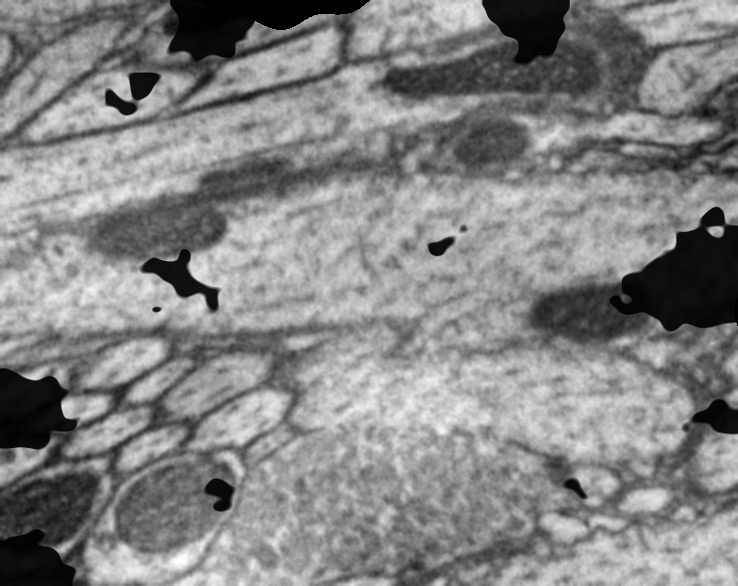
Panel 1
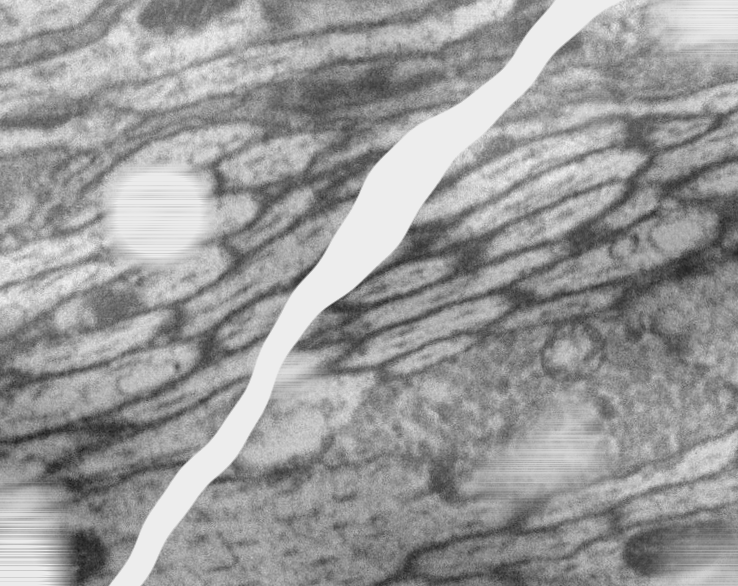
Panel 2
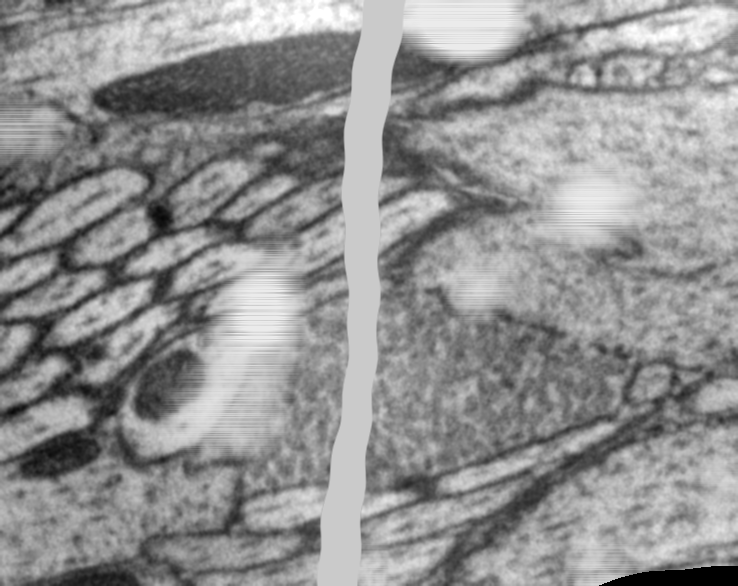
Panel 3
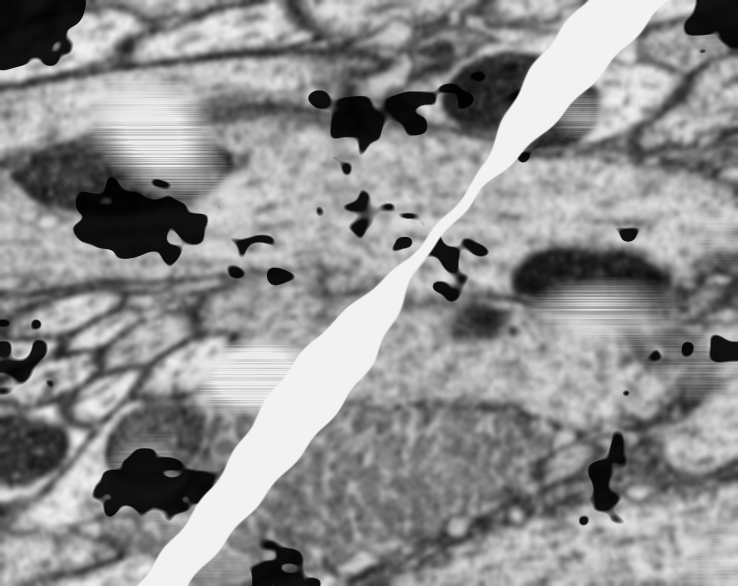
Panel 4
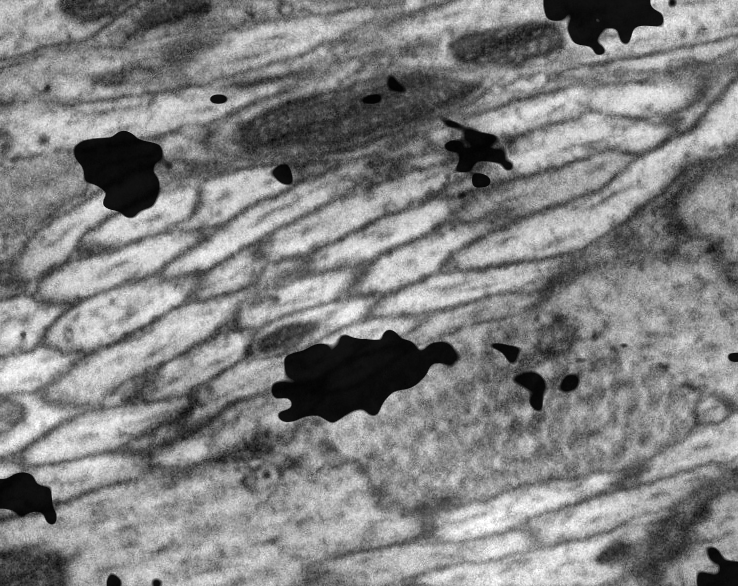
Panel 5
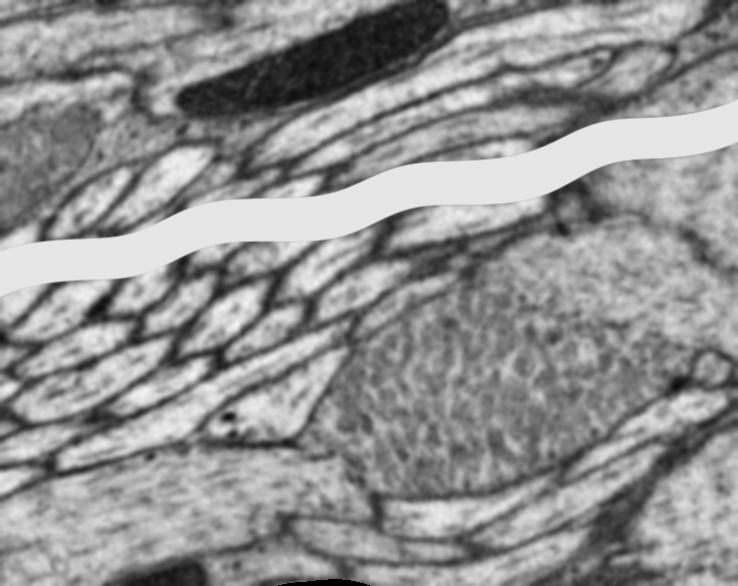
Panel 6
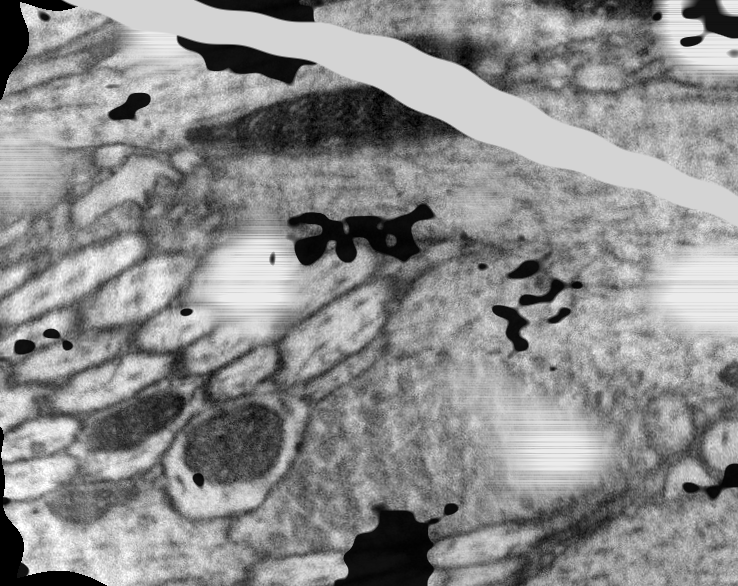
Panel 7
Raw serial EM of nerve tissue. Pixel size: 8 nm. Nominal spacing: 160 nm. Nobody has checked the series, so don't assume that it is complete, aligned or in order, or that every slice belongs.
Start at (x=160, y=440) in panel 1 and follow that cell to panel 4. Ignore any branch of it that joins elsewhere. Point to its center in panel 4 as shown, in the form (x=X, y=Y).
(x=94, y=403)

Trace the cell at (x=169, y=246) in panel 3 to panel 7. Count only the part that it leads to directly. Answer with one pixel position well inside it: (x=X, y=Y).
(x=173, y=332)

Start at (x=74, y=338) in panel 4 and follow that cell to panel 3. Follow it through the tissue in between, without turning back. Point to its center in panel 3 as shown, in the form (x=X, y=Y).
(x=262, y=193)

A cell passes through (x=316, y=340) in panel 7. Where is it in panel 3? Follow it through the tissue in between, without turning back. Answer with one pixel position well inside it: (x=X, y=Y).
(x=297, y=258)

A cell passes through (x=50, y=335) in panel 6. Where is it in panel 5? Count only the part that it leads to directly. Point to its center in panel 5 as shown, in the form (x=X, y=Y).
(x=86, y=277)

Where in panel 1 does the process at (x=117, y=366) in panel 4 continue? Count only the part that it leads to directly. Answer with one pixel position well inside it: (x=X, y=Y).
(x=233, y=375)

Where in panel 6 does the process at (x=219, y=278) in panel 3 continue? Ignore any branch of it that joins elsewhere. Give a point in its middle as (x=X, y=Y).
(x=339, y=254)

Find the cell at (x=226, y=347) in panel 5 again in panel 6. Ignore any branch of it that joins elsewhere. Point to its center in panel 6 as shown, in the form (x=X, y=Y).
(x=171, y=379)

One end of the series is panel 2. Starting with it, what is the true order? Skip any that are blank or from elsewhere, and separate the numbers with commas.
2, 5, 6, 3, 7, 1, 4

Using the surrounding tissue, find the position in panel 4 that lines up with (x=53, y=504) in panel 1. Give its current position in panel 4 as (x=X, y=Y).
(x=54, y=425)

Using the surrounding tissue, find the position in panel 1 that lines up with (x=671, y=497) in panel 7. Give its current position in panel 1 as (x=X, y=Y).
(x=630, y=532)

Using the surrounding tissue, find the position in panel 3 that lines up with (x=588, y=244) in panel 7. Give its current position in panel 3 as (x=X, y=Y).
(x=546, y=205)

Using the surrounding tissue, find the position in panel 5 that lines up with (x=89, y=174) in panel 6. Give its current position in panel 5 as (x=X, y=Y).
(x=97, y=206)

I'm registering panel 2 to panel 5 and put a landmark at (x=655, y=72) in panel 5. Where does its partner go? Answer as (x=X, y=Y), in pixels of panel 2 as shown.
(x=672, y=86)

